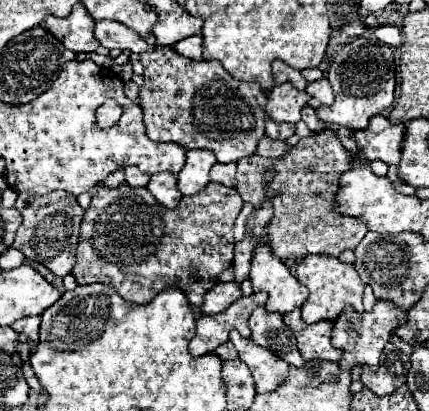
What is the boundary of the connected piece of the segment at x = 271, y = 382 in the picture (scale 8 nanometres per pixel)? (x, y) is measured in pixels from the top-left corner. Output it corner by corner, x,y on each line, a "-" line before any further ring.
237,331
229,333
229,341
237,349
239,359
251,369
257,393
275,391
285,381
289,363
285,363
281,357
273,355
269,349
259,347
251,339
241,337

